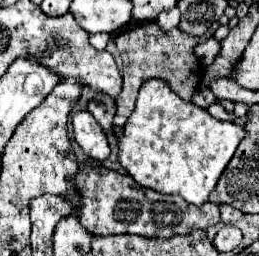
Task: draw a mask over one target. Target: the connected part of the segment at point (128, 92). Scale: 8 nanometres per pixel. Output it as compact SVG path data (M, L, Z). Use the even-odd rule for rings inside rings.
M142 23L134 29L128 29L124 33L120 33L114 41L116 47L122 55L122 77L124 77L124 87L122 93L116 97L116 117L114 117L114 125L124 125L130 117L130 113L134 111L134 103L140 91L140 85L148 79L162 79L170 85L170 89L182 99L182 101L190 101L192 93L196 91L196 87L202 81L202 65L200 61L192 55L192 49L198 43L204 43L208 39L208 35L204 39L194 39L192 35L180 31L178 27L174 27L172 31L162 31L158 27L158 23Z

